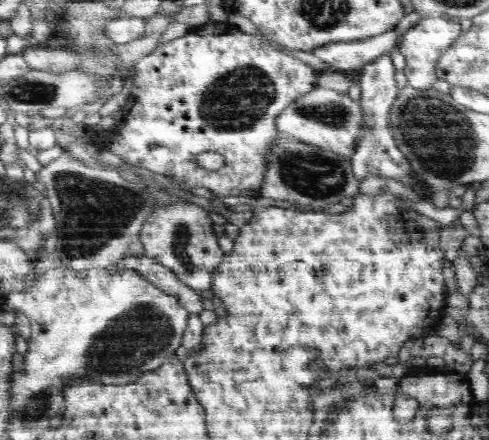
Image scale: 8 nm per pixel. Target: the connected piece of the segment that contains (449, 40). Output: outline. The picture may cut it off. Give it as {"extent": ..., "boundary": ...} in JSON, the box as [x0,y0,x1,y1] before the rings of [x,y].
{"extent":[397,16,463,90],"boundary":[[[439,16],[436,18],[423,18],[420,22],[410,27],[402,36],[397,50],[406,58],[404,74],[408,85],[414,89],[426,90],[433,87],[437,80],[436,62],[455,42],[463,31],[457,19]]]}

